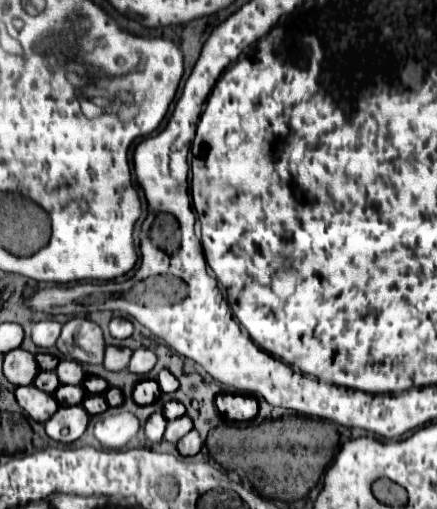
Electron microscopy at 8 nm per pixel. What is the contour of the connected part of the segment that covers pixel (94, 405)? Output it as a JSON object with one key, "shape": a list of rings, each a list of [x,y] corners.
{"shape":[[[88,394],[82,402],[82,406],[86,408],[88,414],[100,414],[100,412],[106,412],[108,410],[108,402],[104,398],[104,394]]]}

